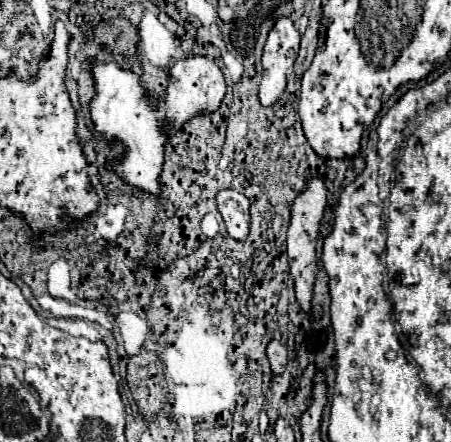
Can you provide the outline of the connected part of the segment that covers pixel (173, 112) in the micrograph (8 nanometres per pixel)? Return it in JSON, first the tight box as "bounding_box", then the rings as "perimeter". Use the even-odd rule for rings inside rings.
{"bounding_box":[90,55,226,195],"perimeter":[[[200,55],[176,61],[170,69],[170,85],[166,97],[156,103],[144,91],[140,77],[132,71],[124,71],[118,63],[102,65],[92,61],[92,75],[96,79],[96,95],[90,103],[92,121],[108,141],[116,139],[126,145],[124,157],[118,163],[110,165],[110,169],[118,173],[128,185],[158,195],[160,193],[158,177],[162,173],[164,143],[170,139],[168,135],[162,133],[162,129],[182,127],[196,113],[218,109],[226,93],[222,69],[212,59]]]}

